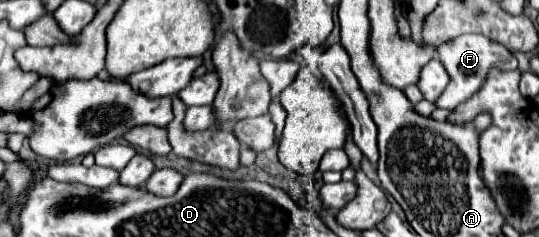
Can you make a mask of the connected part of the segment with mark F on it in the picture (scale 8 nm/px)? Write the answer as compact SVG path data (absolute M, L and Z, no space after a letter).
M460 35L444 43L442 47L438 47L438 57L442 59L442 65L446 67L446 71L450 73L450 87L446 87L446 91L436 101L440 109L456 109L460 103L468 101L478 91L478 87L486 83L492 67L500 71L512 71L518 67L516 57L502 43L496 43L482 35Z

